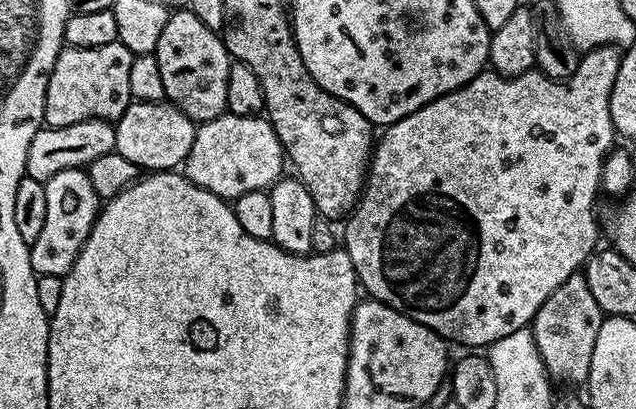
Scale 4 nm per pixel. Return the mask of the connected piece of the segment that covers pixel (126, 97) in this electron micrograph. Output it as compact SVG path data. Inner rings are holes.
M119 40L103 47L65 47L55 59L55 67L47 83L45 96L45 125L48 128L71 127L71 123L83 123L85 119L103 119L117 122L131 100L131 63L134 53Z

